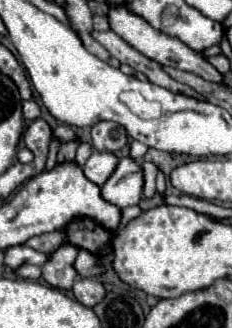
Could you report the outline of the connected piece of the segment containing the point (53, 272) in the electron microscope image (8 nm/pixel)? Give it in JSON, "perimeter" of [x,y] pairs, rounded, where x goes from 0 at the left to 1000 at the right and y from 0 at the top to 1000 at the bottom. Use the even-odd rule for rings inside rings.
{"perimeter":[[[280,744],[254,762],[237,762],[220,793],[203,793],[203,805],[185,811],[194,860],[220,866],[228,878],[306,884],[306,872],[332,848],[332,829],[315,817],[323,780],[332,780],[332,756],[306,744]]]}

